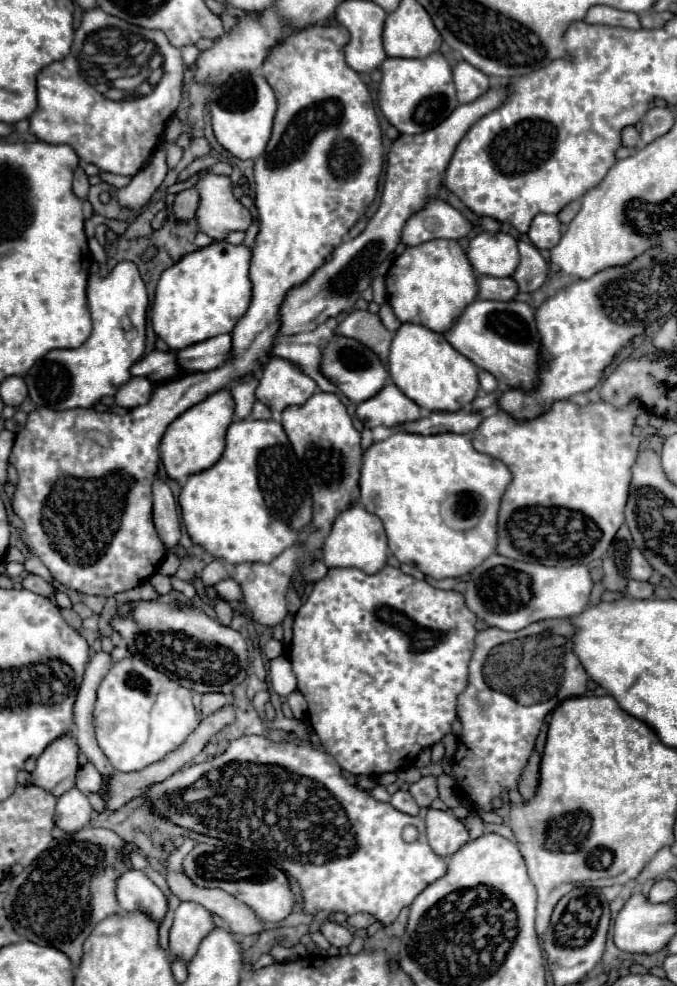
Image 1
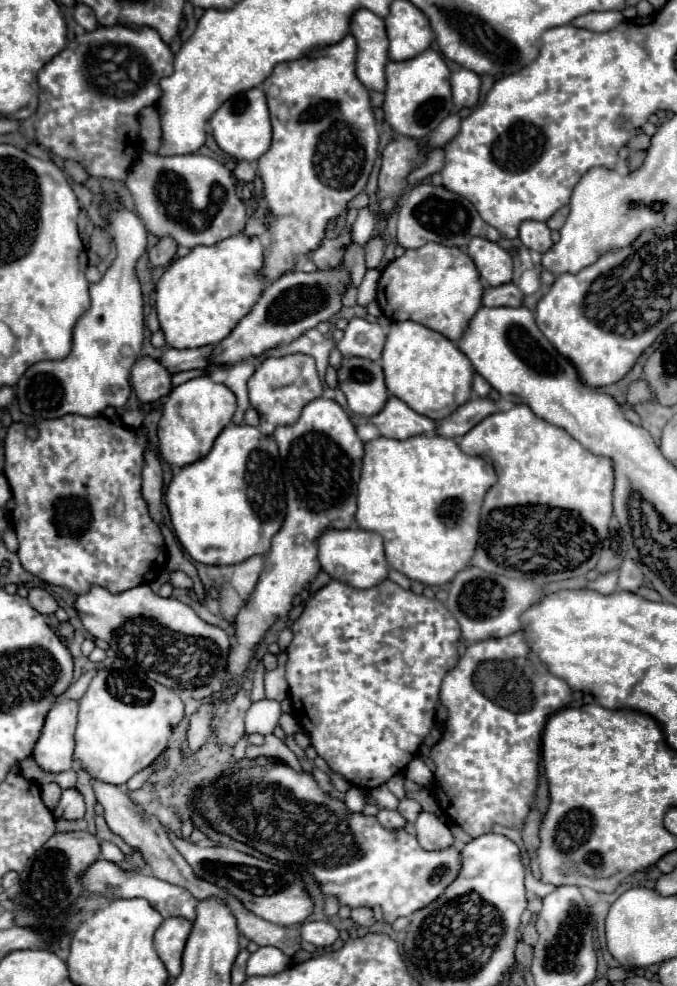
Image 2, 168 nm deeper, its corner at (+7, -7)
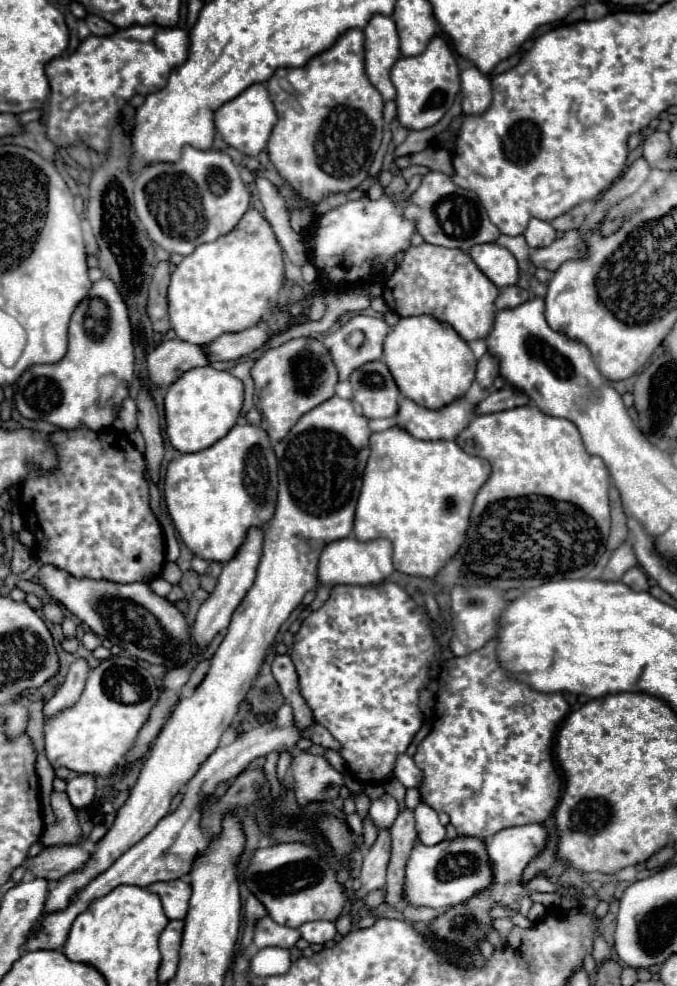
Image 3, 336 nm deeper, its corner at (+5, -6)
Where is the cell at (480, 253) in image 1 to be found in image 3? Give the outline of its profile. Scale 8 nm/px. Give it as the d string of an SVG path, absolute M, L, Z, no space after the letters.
M488 243L488 245L474 245L470 249L470 257L478 265L478 269L496 285L496 287L508 287L516 285L518 281L518 263L508 249Z

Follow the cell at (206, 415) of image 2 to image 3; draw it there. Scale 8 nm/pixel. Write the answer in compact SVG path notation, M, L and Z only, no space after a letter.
M196 367L186 371L168 387L164 397L164 417L170 445L180 453L198 453L208 449L236 425L242 401L242 381L228 371L216 371L212 367Z

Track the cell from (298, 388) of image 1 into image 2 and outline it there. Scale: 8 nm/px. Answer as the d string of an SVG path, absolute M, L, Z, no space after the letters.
M288 354L280 358L266 358L248 382L250 404L260 414L260 432L272 436L276 426L290 426L298 420L302 408L322 396L322 380L316 372L316 362L308 354Z

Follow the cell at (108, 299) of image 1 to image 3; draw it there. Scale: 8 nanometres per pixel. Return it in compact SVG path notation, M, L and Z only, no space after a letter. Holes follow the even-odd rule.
M108 277L96 281L82 299L72 315L70 321L70 331L68 331L68 353L64 355L62 361L52 363L52 365L32 365L22 373L18 379L16 387L16 409L20 411L22 417L26 419L42 419L46 423L52 423L54 427L60 429L76 429L80 425L86 425L94 431L102 431L112 427L114 421L114 409L122 405L122 401L128 397L128 389L134 379L134 345L132 345L132 325L128 321L128 307L124 301L120 301L120 293ZM104 375L114 375L118 379L118 391L112 399L108 399L104 405L100 405L100 395L98 395L98 379Z

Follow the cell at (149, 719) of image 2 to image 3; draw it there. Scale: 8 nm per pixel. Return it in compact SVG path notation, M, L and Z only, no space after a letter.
M100 663L96 669L90 671L84 693L78 699L78 703L62 711L56 719L44 723L46 755L52 767L62 765L76 773L110 777L112 773L116 773L116 769L120 769L120 765L124 765L128 749L132 749L132 745L136 743L136 733L140 733L144 721L148 721L148 713L152 711L152 705L156 705L160 689L154 683L150 683L148 693L144 693L138 703L126 705L106 695L102 683L102 671L104 663Z

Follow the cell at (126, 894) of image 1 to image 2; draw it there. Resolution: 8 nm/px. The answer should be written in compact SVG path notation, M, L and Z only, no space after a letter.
M96 860L92 862L80 876L82 888L94 894L110 894L110 898L146 898L164 918L172 918L172 916L180 916L184 918L188 914L188 920L194 920L194 898L190 902L190 892L186 888L174 886L170 882L158 880L154 876L142 874L142 872L130 872L130 870L122 870L118 864L108 862L108 860Z

